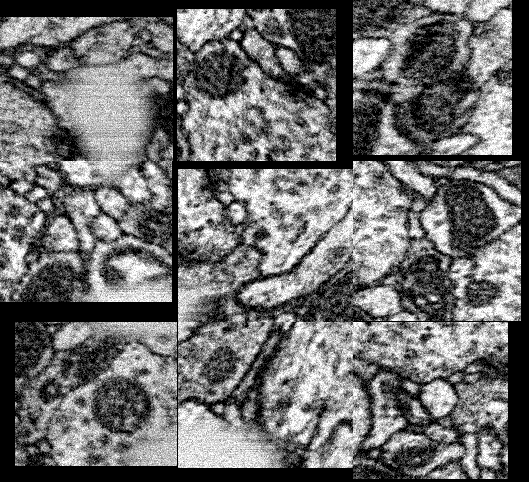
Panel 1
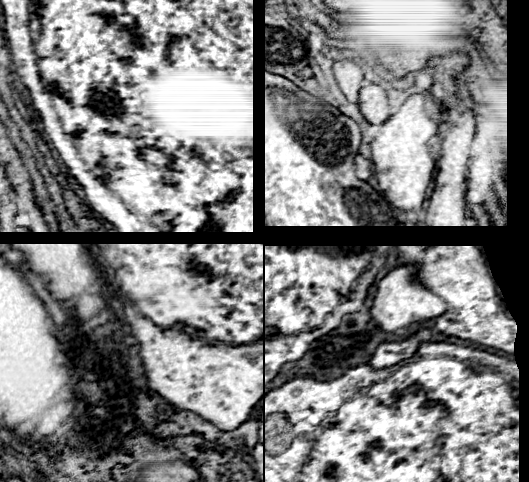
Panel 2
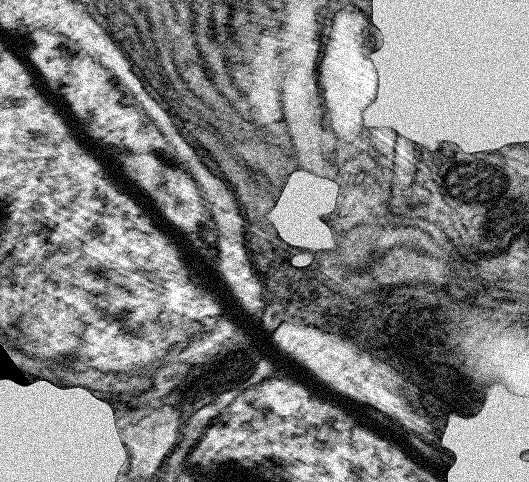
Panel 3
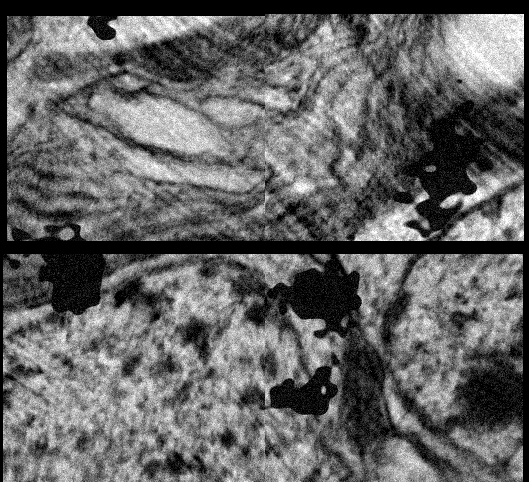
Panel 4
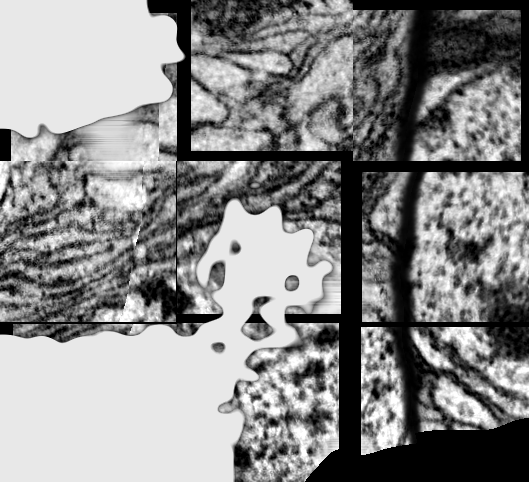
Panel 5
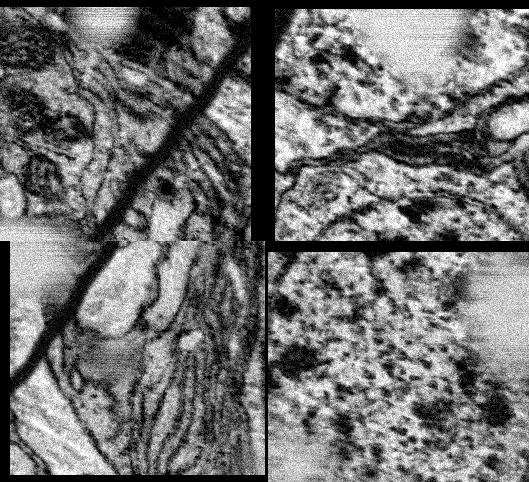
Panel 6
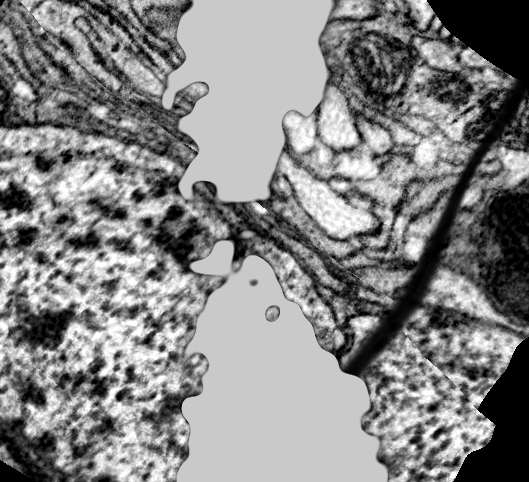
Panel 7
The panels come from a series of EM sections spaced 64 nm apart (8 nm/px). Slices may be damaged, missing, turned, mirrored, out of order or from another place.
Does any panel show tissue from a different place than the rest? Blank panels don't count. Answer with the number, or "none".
1

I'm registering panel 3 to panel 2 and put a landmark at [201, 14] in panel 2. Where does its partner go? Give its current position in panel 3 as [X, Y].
[73, 218]

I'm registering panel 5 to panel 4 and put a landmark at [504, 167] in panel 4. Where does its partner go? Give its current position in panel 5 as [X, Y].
[437, 78]

